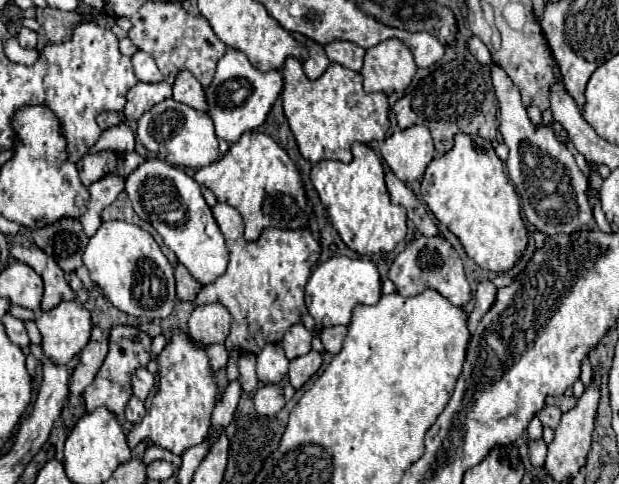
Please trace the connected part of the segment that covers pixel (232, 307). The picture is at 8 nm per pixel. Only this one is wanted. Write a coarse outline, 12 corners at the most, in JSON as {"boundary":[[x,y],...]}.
{"boundary":[[217,204],[229,248],[197,306],[231,314],[227,352],[259,354],[301,322],[321,256],[309,228],[244,238]]}

